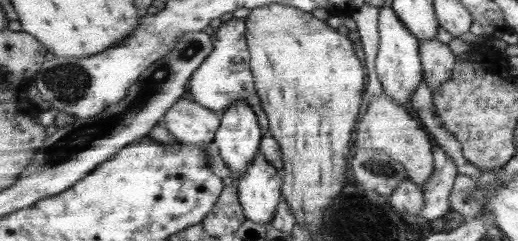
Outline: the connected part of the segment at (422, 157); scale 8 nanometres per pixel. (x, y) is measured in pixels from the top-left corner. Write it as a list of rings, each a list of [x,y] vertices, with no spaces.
[[[383,92],[379,96],[369,98],[367,113],[360,118],[360,124],[355,133],[357,148],[383,150],[392,160],[396,160],[404,166],[408,179],[416,182],[418,187],[424,187],[424,182],[428,182],[428,179],[432,178],[435,160],[428,134],[420,128],[420,122],[416,122],[414,116],[410,116],[410,113],[406,112],[406,108],[400,108],[399,104],[396,104]]]

